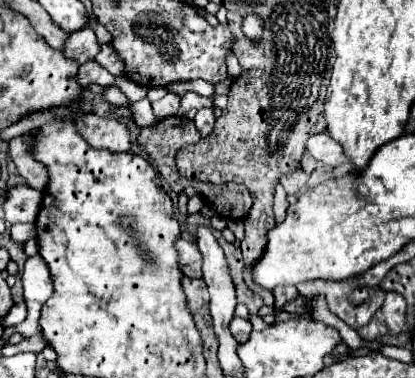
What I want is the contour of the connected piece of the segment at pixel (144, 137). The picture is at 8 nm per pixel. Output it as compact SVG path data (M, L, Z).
M175 115L159 121L153 127L143 127L137 137L137 145L145 151L159 173L177 173L177 151L185 145L199 143L199 139L201 137L197 137L193 121Z

